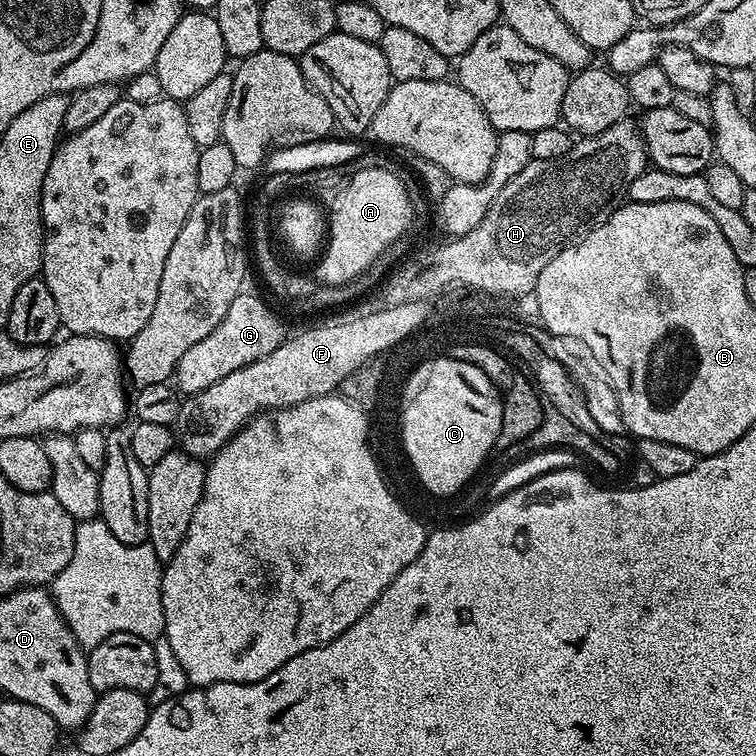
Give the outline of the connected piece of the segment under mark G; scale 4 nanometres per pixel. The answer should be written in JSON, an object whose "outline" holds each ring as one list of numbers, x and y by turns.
{"outline":[[241,294,230,302,230,310,226,310,226,318,202,338,186,354,182,354,182,362,178,362,174,373,174,384,185,397,206,390,206,386,214,386,214,382,222,382,226,374,234,374,234,370,242,370,242,366,250,366,250,362,258,362,258,358,266,358,286,338,284,324,256,296]]}

